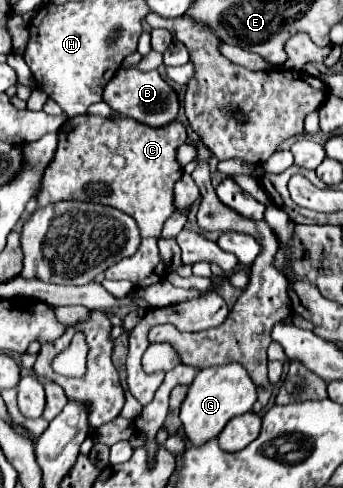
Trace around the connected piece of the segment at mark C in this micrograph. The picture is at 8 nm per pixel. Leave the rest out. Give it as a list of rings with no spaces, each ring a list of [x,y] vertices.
[[[84,114],[84,116],[68,118],[66,124],[62,124],[58,136],[60,136],[60,142],[56,148],[56,156],[44,172],[42,192],[38,196],[40,206],[60,202],[60,200],[100,202],[100,204],[106,204],[106,206],[112,206],[112,208],[118,208],[118,210],[130,214],[136,220],[136,224],[142,232],[142,238],[150,238],[150,236],[160,238],[164,222],[176,212],[188,216],[190,206],[178,210],[174,206],[174,194],[172,194],[176,180],[180,180],[180,176],[184,174],[182,166],[176,162],[176,150],[178,150],[178,146],[182,146],[188,140],[186,128],[178,120],[170,122],[164,128],[150,128],[150,126],[138,124],[136,120],[130,120],[122,114],[108,116],[108,118]]]

